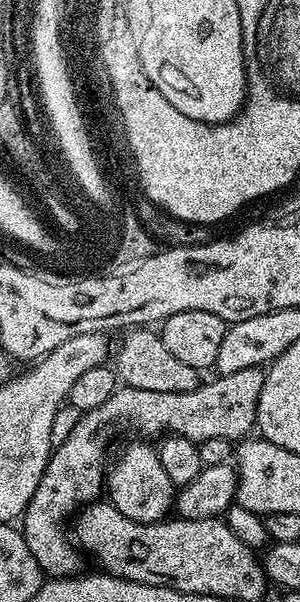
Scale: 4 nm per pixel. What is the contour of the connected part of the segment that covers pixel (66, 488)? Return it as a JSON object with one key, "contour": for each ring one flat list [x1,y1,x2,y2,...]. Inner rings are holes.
{"contour":[[256,367,226,376,218,375,214,379,206,384,205,381,198,383,195,390,186,392,118,387,103,406,84,413,81,421,68,429,69,437,62,445,54,447,43,470,43,478,39,478,39,486,35,486,35,494,19,520,19,531,27,542,27,550,35,554,35,562,39,562,46,577,64,578,82,571,83,553,71,539,65,523,68,520,70,523,74,513,86,504,94,503,106,487,105,435,112,428,134,428,145,438,172,434,194,442,207,438,227,438,237,442,254,431,257,399,259,390,263,390,265,372]]}

